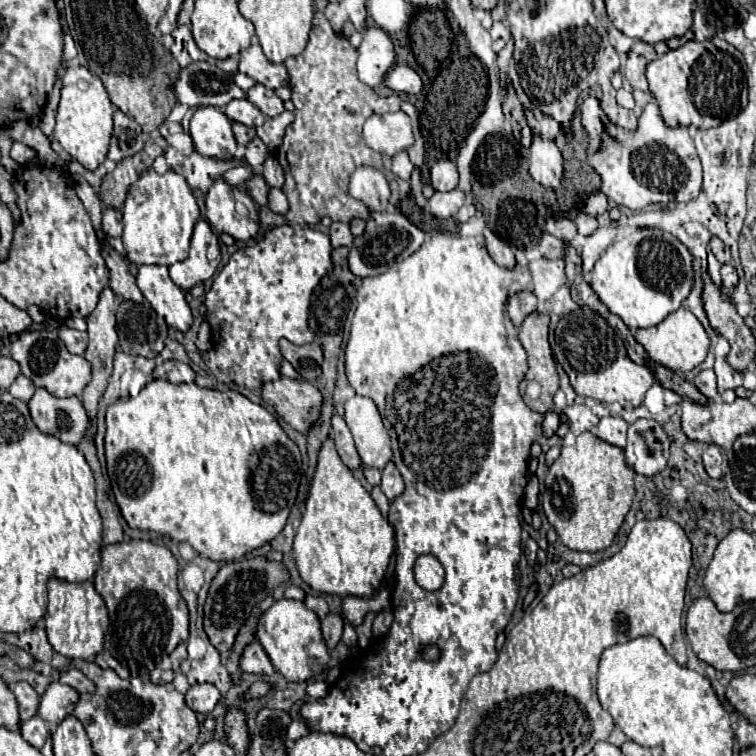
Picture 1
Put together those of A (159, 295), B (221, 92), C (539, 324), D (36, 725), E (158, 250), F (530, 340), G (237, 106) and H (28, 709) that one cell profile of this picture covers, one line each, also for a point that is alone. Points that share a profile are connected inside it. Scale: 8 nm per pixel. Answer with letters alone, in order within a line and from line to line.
A
B
C F
D
E
G
H

